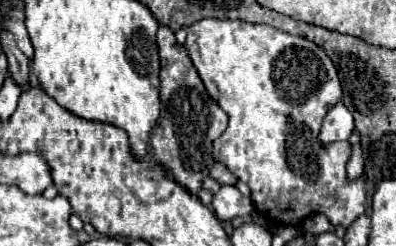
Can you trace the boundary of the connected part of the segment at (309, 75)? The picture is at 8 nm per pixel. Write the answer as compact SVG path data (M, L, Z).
M200 19L196 23L192 23L188 27L188 37L186 37L186 49L188 55L194 63L194 67L198 69L206 91L210 93L210 97L228 113L230 123L228 129L220 135L220 139L214 141L214 145L218 145L216 151L216 161L224 163L240 181L248 183L252 189L252 201L256 205L256 209L270 221L278 221L278 223L286 223L286 225L298 225L304 221L304 217L308 217L310 213L324 213L332 225L344 225L348 227L356 217L360 217L366 211L366 181L346 181L346 161L350 157L350 143L342 141L342 147L328 145L326 149L322 149L318 145L318 129L320 123L324 119L324 115L328 113L328 109L332 105L336 105L342 99L342 87L340 87L340 79L338 79L337 69L330 61L330 57L312 41L308 41L306 37L298 37L298 35L290 35L284 31L274 29L272 25L256 25L256 23L246 23L246 21L232 21L232 19Z

